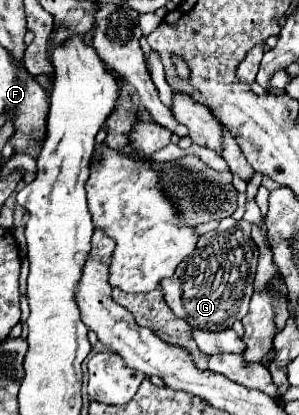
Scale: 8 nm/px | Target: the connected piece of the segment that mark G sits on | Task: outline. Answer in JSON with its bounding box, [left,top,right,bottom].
[160,218,258,330]

